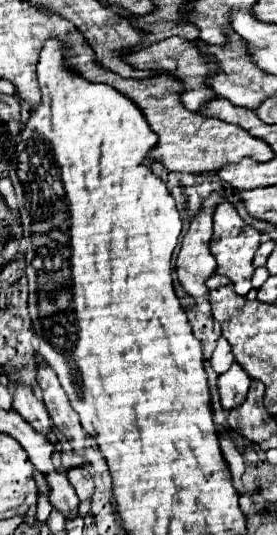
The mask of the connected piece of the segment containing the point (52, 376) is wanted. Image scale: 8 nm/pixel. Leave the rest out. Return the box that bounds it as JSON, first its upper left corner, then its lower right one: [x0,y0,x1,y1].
[35,354,85,454]

